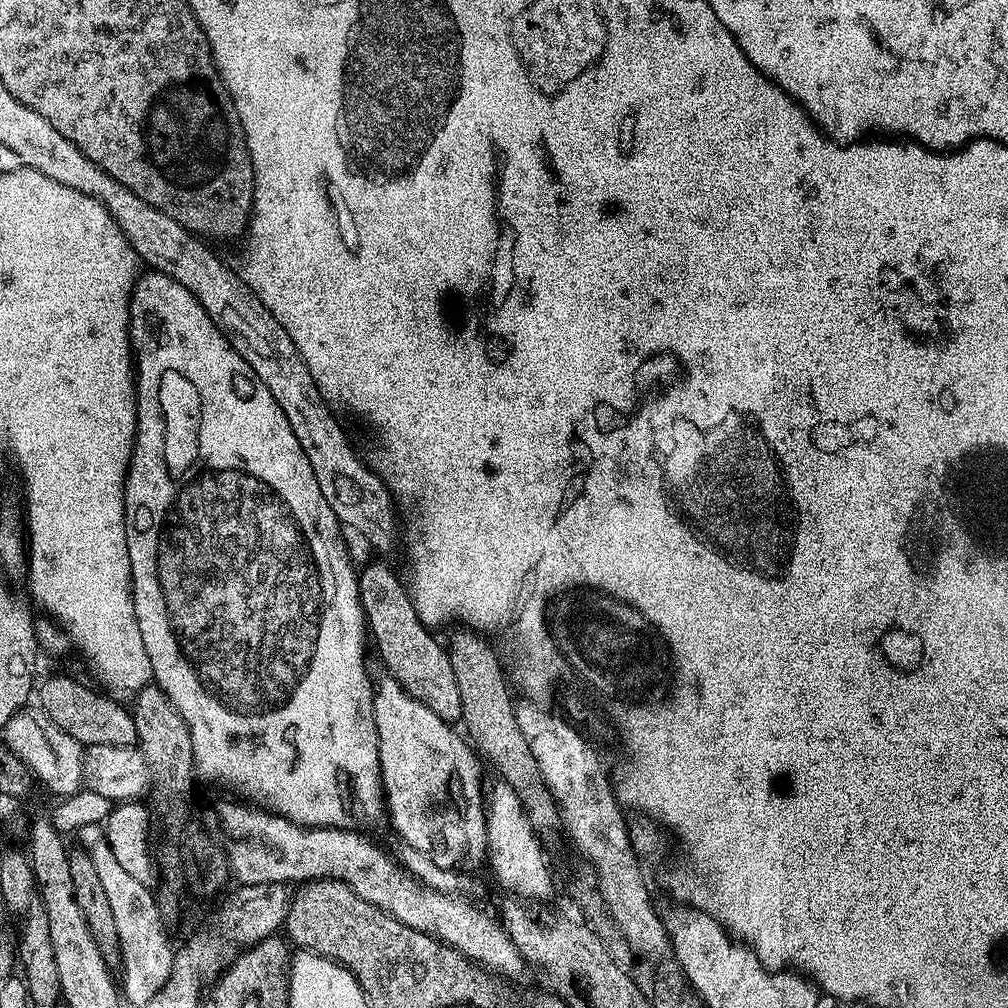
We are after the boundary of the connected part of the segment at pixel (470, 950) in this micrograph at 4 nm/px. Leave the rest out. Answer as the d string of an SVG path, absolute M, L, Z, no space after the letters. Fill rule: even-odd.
M220 800L213 808L204 812L203 831L217 840L228 859L228 866L233 877L237 876L240 884L287 884L307 882L310 880L337 880L346 882L366 902L378 906L383 912L388 912L396 920L414 930L424 932L427 936L435 936L441 944L457 948L462 955L477 965L493 970L497 968L508 976L520 976L526 967L526 961L520 951L514 946L511 937L499 923L496 924L480 908L471 904L471 899L463 895L447 896L432 888L425 887L415 876L397 863L386 851L383 852L372 840L367 840L360 832L351 832L351 827L342 828L303 828L284 816L277 816L267 810L261 810L247 803L235 804L232 800Z

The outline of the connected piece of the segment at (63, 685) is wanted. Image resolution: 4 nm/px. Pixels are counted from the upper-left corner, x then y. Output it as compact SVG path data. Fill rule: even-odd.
M52 676L44 685L39 685L38 696L40 692L39 707L43 708L44 713L70 738L74 738L80 744L85 746L89 744L105 744L106 746L129 746L136 744L136 730L134 728L134 718L127 707L124 708L116 700L107 700L104 696L99 696L92 688L87 688L84 684L79 684L76 680L71 680L68 676Z

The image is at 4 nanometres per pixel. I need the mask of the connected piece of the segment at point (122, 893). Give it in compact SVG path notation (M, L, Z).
M105 842L95 844L90 851L102 886L110 898L114 926L118 926L120 943L118 980L122 985L122 995L129 1005L143 1006L162 990L162 986L166 986L166 980L170 978L172 969L174 944L168 941L168 932L164 929L166 924L161 917L160 906L156 902L153 889L147 884L138 882L129 871L125 871L109 844Z

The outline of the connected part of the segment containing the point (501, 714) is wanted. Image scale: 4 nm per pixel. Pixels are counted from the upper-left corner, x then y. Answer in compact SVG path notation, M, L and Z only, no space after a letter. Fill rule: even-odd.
M463 626L457 629L457 632L446 640L446 647L450 666L454 666L454 678L458 678L458 690L462 694L460 720L462 725L464 724L463 731L473 749L485 761L488 759L500 771L499 775L514 790L514 794L518 794L532 827L537 833L544 834L560 824L560 811L556 808L555 798L544 784L538 762L534 762L534 754L530 754L526 734L518 730L514 695L512 696L508 689L504 668L500 665L495 650L488 645L491 643L481 633Z

